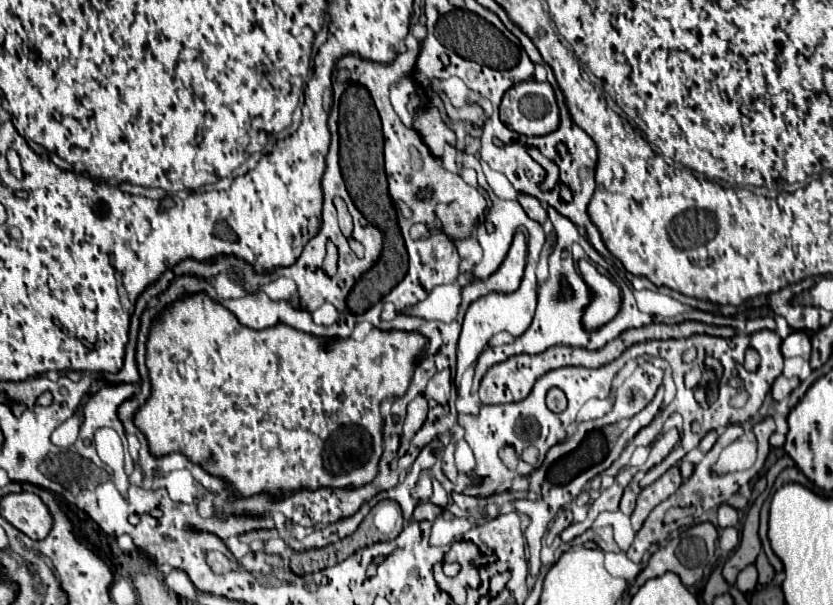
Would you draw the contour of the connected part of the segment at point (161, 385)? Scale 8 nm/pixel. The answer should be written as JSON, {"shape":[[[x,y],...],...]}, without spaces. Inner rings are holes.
{"shape":[[[193,295],[193,297],[187,297],[187,299],[183,299],[183,301],[175,301],[175,303],[171,305],[171,309],[167,309],[167,311],[161,315],[161,319],[155,321],[153,327],[151,327],[149,341],[147,341],[147,369],[149,369],[151,385],[153,385],[153,387],[151,387],[151,397],[149,397],[149,401],[147,401],[147,403],[137,411],[137,415],[135,415],[135,425],[147,435],[149,445],[153,447],[155,457],[161,457],[161,455],[173,453],[173,451],[181,451],[181,453],[185,453],[193,463],[199,463],[205,471],[209,471],[209,473],[213,473],[213,475],[217,475],[217,477],[227,479],[227,481],[231,483],[235,495],[241,495],[241,497],[249,497],[249,495],[261,493],[261,491],[267,491],[267,493],[271,493],[273,497],[279,497],[281,493],[291,493],[291,491],[303,489],[303,487],[309,487],[309,489],[319,489],[319,487],[361,487],[361,485],[373,481],[373,477],[375,477],[373,473],[377,473],[377,463],[379,463],[379,457],[381,457],[381,453],[383,453],[383,437],[381,437],[383,417],[381,417],[381,413],[379,413],[379,405],[381,405],[383,399],[395,399],[395,397],[401,397],[401,395],[407,391],[409,381],[411,381],[411,375],[413,375],[415,361],[417,361],[419,355],[425,351],[425,341],[427,341],[427,339],[425,339],[423,335],[419,335],[419,333],[405,333],[405,331],[387,331],[387,333],[383,333],[383,331],[379,331],[379,329],[371,329],[371,333],[369,333],[361,343],[357,343],[357,341],[353,341],[353,339],[335,339],[335,341],[327,341],[327,345],[325,345],[325,349],[323,349],[319,337],[301,333],[301,331],[297,331],[297,329],[293,329],[293,327],[287,327],[287,325],[277,325],[277,327],[269,327],[269,329],[263,329],[263,331],[253,331],[253,329],[249,329],[249,327],[243,327],[243,325],[233,317],[233,313],[227,313],[225,307],[221,307],[219,303],[211,301],[207,295]],[[267,431],[271,431],[271,433],[275,433],[275,435],[279,437],[279,447],[277,447],[277,449],[265,449],[265,447],[261,445],[261,437],[263,437],[263,433],[267,433]]]}

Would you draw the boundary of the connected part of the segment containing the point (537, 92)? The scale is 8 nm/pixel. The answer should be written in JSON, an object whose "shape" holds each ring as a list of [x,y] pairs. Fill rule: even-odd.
{"shape":[[[523,81],[517,87],[511,87],[499,105],[499,117],[501,121],[521,135],[547,135],[553,133],[553,129],[559,129],[559,105],[555,99],[555,91],[549,83],[539,81]]]}

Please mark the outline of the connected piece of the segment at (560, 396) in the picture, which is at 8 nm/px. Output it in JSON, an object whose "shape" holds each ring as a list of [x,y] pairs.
{"shape":[[[551,389],[547,393],[547,407],[553,411],[553,413],[561,413],[565,407],[567,407],[567,399],[565,399],[565,393],[561,389]]]}

